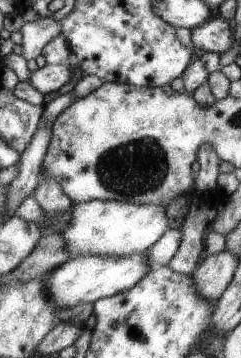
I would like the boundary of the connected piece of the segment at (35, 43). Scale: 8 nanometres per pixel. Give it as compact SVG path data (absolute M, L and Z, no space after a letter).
M39 17L33 22L24 22L20 32L23 36L21 56L28 62L41 55L43 46L46 46L49 40L61 35L61 21Z

